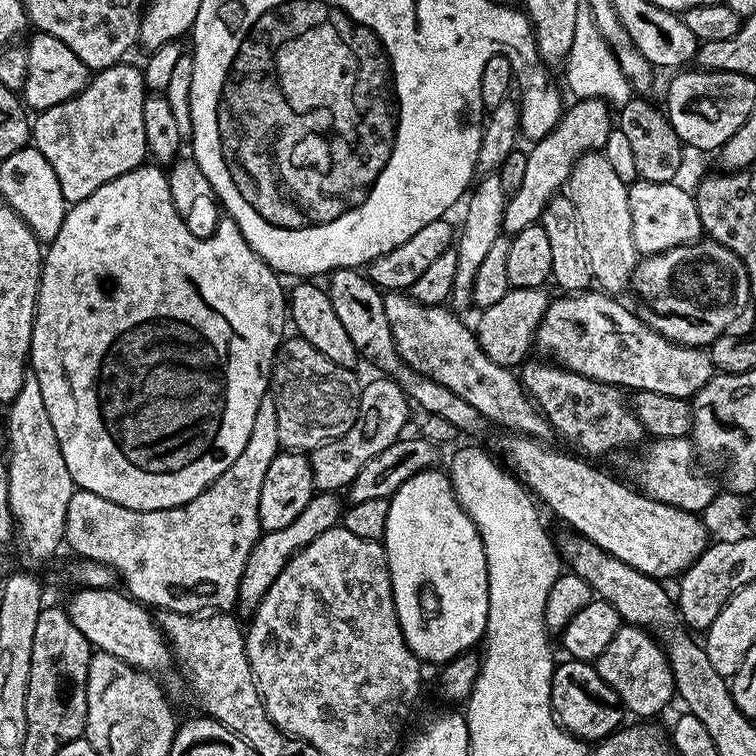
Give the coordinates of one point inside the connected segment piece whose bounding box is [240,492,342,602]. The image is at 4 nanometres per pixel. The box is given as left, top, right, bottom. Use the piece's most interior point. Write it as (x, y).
(270, 555)

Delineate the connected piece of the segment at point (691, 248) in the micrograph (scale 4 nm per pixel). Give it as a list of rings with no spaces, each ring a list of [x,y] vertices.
[[[701,238],[694,244],[674,246],[665,252],[656,252],[653,256],[644,256],[637,263],[630,281],[631,291],[636,291],[638,299],[649,312],[646,316],[648,327],[660,336],[684,344],[687,348],[699,348],[712,344],[720,336],[731,333],[736,319],[748,308],[752,300],[754,286],[748,281],[748,271],[743,262],[726,246],[716,240]]]

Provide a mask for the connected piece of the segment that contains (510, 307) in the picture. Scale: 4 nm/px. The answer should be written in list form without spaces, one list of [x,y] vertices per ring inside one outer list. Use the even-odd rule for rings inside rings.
[[[512,288],[499,302],[494,302],[494,306],[479,313],[480,321],[474,324],[474,333],[481,348],[487,351],[490,362],[511,369],[525,363],[524,355],[528,348],[530,352],[536,338],[536,328],[550,303],[550,296],[546,293],[544,288]]]

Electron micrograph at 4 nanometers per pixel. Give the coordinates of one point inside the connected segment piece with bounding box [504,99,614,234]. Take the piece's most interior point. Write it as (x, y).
(583, 127)

